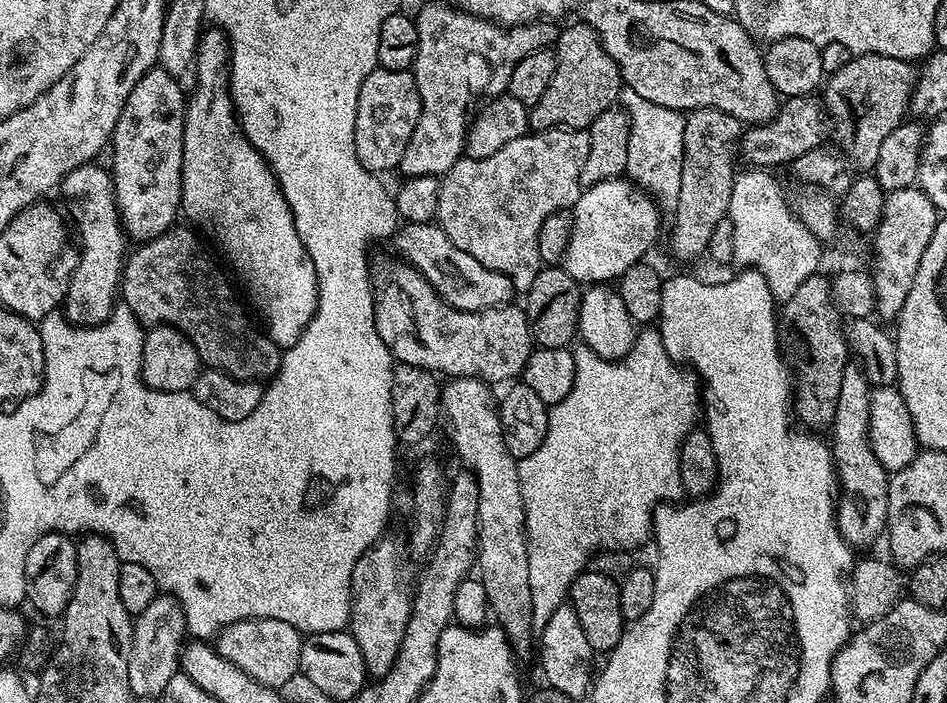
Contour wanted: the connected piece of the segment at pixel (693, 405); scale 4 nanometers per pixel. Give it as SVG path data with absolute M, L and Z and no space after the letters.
M644 330L635 337L631 350L618 361L604 360L587 346L577 347L574 352L576 369L574 370L574 386L562 402L551 405L548 409L548 425L546 438L542 438L542 446L534 450L526 458L522 458L516 465L518 482L522 490L524 503L524 533L528 539L528 561L530 562L530 602L532 603L532 626L540 630L554 615L554 610L562 607L568 600L568 589L574 578L585 571L588 555L595 548L621 548L628 552L631 548L640 548L649 543L652 536L652 512L658 504L676 502L684 492L684 483L680 481L680 447L688 433L697 427L702 416L702 388L697 377L691 371L683 372L681 365L670 358L666 346L662 342L659 331Z

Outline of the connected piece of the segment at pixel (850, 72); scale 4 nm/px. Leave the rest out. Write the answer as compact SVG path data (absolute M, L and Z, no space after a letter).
M862 54L853 55L846 66L825 79L822 103L830 121L831 135L836 135L840 143L839 151L857 169L875 169L884 139L905 123L917 75L917 69L902 58L886 58L886 54Z

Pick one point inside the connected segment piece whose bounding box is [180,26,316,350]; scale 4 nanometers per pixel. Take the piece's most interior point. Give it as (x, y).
(228, 190)

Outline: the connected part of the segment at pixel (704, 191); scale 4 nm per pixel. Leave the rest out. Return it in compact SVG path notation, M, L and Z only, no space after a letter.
M695 108L684 118L684 137L682 146L682 190L674 209L676 225L672 228L672 252L680 260L696 260L708 251L710 234L714 234L714 226L722 222L729 215L728 207L733 207L734 199L731 191L734 190L738 175L734 160L738 158L738 145L742 139L742 125L738 118L726 114L717 108Z

